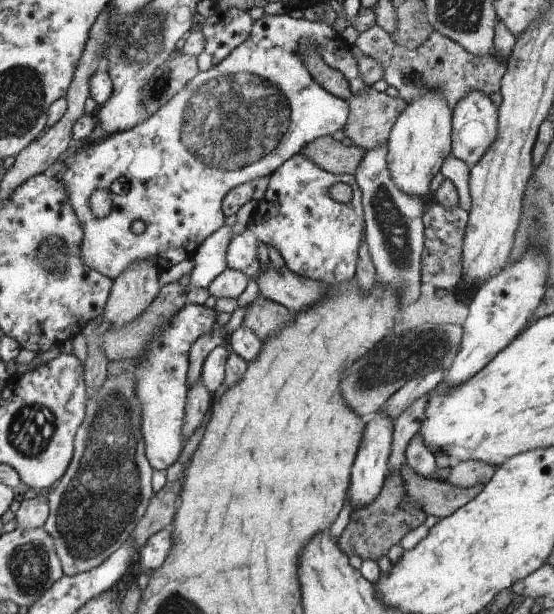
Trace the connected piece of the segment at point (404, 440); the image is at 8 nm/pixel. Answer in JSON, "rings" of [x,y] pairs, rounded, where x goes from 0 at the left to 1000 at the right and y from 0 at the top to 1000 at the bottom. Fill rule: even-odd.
{"rings":[[[776,643],[758,648],[736,669],[731,669],[711,691],[711,712],[708,720],[708,738],[704,739],[704,769],[724,765],[733,749],[733,733],[758,704]]]}

